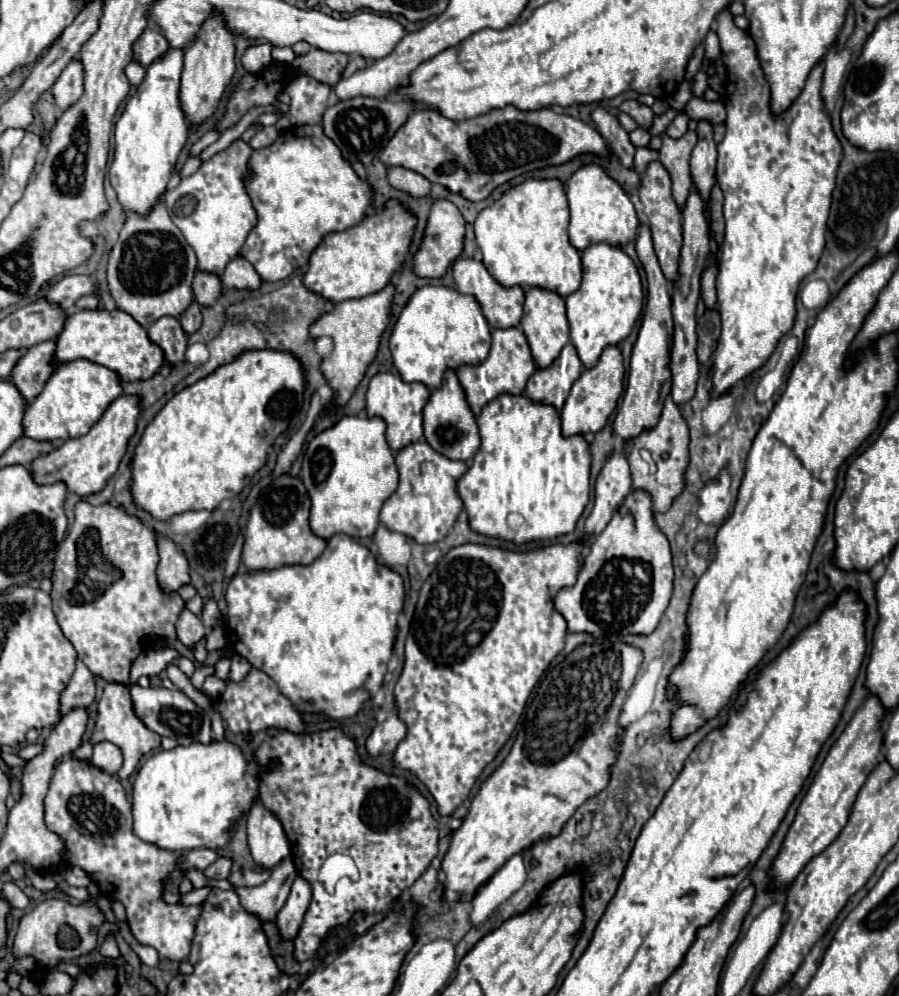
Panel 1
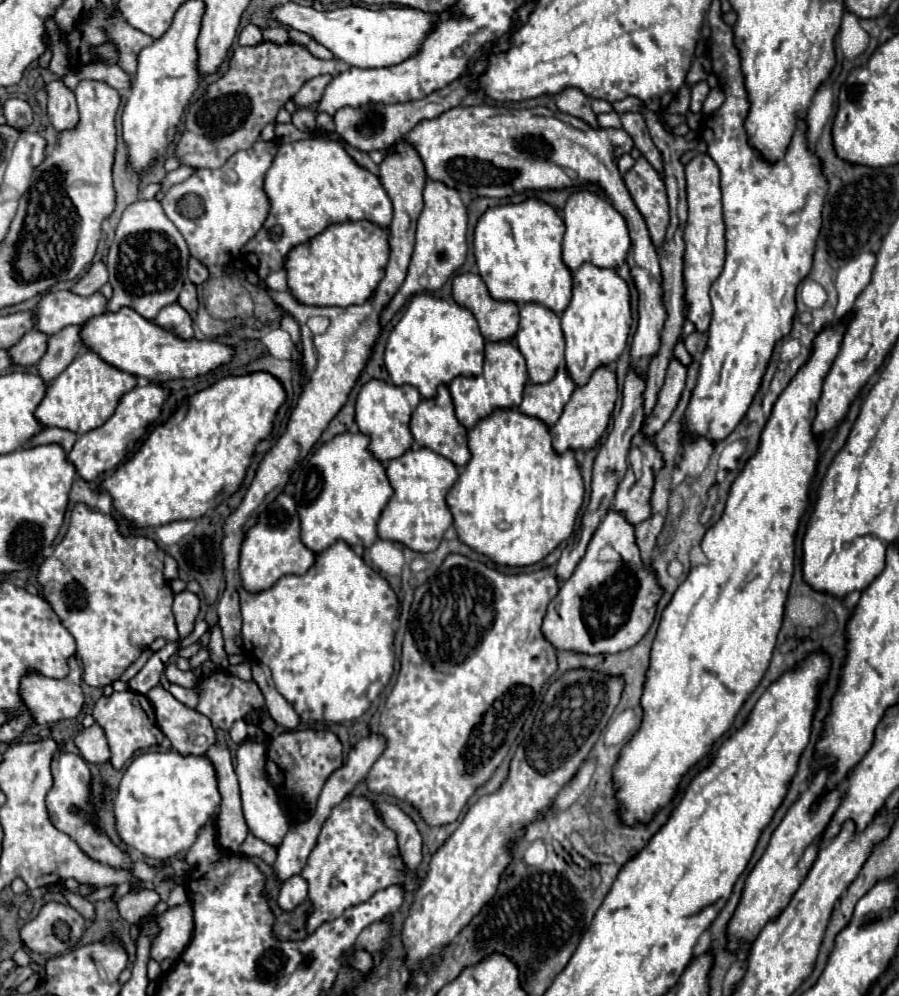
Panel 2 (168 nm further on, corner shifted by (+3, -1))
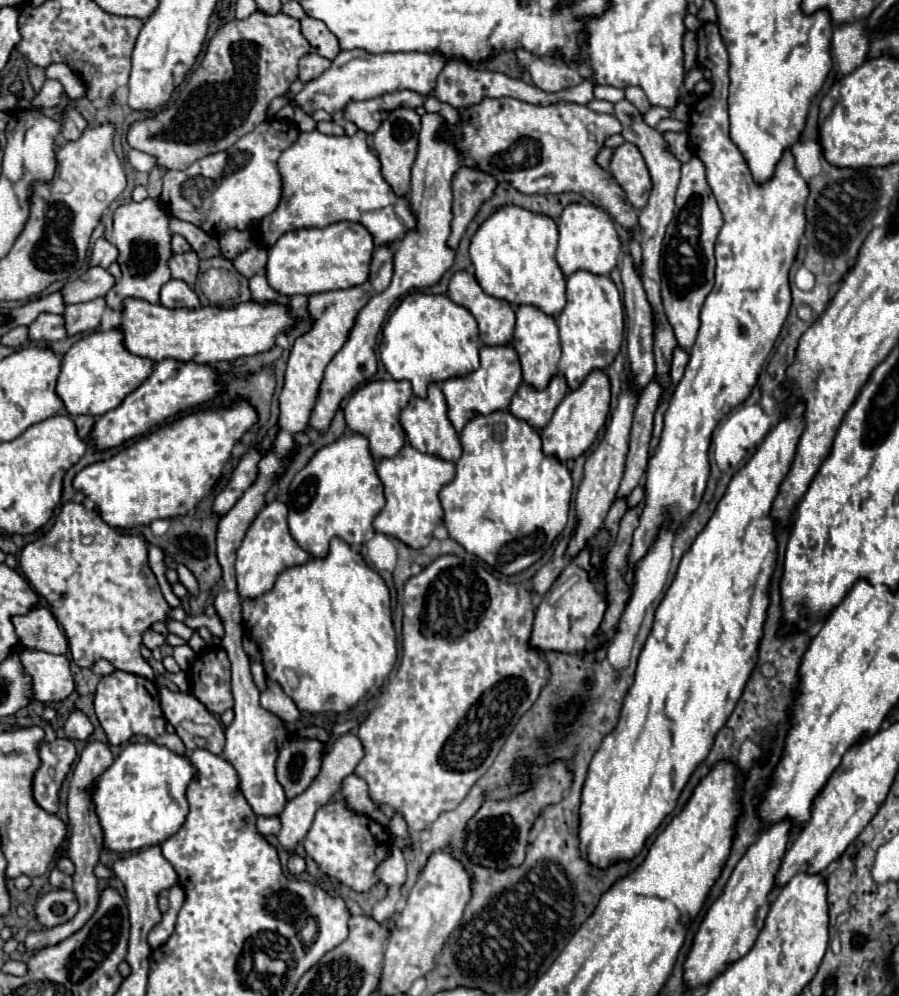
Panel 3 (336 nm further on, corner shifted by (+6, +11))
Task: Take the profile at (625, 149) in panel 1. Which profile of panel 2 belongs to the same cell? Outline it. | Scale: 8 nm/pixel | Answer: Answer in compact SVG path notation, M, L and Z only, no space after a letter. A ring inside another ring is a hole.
M577 87L563 89L561 93L555 95L555 105L561 113L575 115L575 117L583 119L585 123L589 123L591 127L599 127L595 113L591 111L591 99L581 89L577 89Z

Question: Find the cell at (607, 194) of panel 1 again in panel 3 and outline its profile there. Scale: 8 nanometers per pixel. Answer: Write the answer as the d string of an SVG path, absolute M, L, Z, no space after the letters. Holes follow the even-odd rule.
M570 203L556 219L556 225L560 231L556 261L564 275L572 275L578 269L586 269L596 275L610 275L610 271L618 263L622 241L620 241L616 223L604 209L592 203Z

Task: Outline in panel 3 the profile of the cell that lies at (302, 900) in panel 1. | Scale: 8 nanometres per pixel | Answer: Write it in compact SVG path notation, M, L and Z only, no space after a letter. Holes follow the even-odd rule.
M292 853L292 855L290 855L290 861L288 861L288 873L294 875L294 877L298 877L298 875L302 875L304 871L306 871L306 863L304 863L304 859Z

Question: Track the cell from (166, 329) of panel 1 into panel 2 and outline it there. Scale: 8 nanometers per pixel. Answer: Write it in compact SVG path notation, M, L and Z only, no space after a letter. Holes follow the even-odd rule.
M179 303L163 307L155 317L155 323L167 331L175 331L175 335L183 335L183 339L193 337L193 317Z

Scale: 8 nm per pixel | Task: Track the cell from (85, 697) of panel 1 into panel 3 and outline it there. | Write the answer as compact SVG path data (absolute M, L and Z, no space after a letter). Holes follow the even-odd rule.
M36 649L18 653L22 669L32 677L32 699L38 703L58 703L72 695L74 681L66 655L52 655Z

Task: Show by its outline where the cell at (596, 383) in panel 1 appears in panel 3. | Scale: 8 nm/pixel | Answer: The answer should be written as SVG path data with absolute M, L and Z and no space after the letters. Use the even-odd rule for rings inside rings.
M592 371L578 389L568 391L562 403L556 407L550 423L540 431L542 449L546 455L556 455L560 461L576 459L582 455L596 439L598 431L604 427L610 411L610 379L604 371Z

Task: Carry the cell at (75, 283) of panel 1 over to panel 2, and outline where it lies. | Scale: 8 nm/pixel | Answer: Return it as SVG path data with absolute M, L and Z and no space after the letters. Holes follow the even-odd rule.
M103 261L99 263L93 263L91 269L85 273L85 277L81 277L73 287L71 291L75 291L77 295L93 295L95 291L99 291L105 283L107 283L107 267Z

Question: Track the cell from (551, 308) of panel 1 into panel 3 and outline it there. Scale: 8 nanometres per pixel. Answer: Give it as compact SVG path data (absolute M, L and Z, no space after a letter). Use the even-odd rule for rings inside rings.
M520 305L516 309L516 329L512 347L520 355L522 375L524 381L536 389L544 389L548 381L558 373L558 359L560 359L560 339L558 339L558 325L552 315L546 315L534 305Z

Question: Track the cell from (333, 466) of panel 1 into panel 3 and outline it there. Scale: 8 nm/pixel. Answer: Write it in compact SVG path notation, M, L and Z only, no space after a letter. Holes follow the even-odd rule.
M350 433L330 445L320 447L304 469L290 483L288 525L298 545L314 557L326 557L332 537L342 537L348 545L360 547L374 537L372 521L384 507L384 485L376 475L376 461L368 449L368 439Z

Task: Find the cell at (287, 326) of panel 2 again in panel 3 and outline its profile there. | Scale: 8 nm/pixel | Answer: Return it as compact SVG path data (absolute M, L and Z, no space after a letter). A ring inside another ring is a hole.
M258 273L250 279L250 289L252 289L252 295L254 295L254 301L260 301L260 303L280 303L280 305L286 305L290 307L290 299L286 295L280 295L278 291L274 291L268 283L268 279Z

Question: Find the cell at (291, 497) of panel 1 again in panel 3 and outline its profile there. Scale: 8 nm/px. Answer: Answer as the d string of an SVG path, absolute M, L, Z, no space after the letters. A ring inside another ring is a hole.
M274 499L256 515L250 529L246 531L242 545L238 547L238 557L236 557L238 591L242 597L248 597L248 599L260 597L262 593L274 587L278 573L282 573L288 567L302 565L308 559L310 555L294 541L294 537L288 531L288 507L282 501Z

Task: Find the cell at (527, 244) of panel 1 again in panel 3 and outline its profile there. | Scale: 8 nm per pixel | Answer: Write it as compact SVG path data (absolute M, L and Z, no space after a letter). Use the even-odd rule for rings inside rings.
M518 205L498 207L474 233L470 259L480 287L498 299L518 305L534 305L556 317L566 305L566 279L556 263L558 227L548 215L532 213Z

